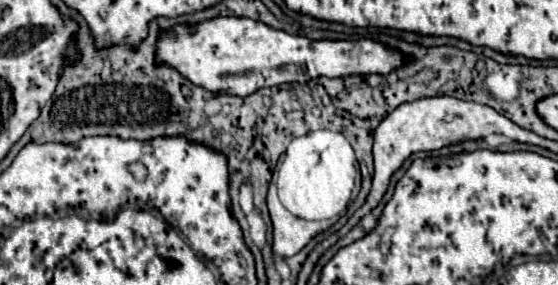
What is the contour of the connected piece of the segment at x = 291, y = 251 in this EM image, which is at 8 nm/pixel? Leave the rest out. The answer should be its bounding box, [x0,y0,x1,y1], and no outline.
[266,171,332,257]

